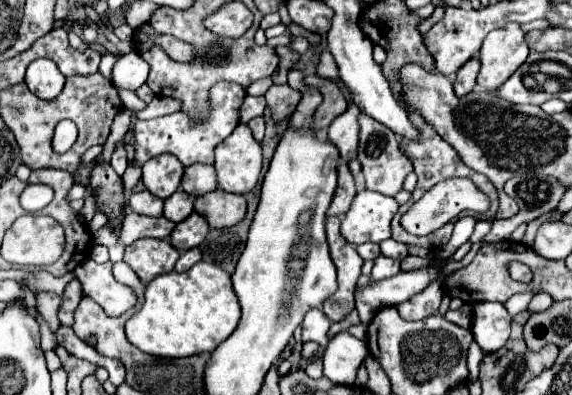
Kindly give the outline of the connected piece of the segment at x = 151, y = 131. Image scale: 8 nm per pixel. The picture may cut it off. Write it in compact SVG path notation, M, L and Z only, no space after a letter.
M220 81L210 89L210 111L206 115L206 119L196 119L190 117L186 111L178 111L172 115L164 115L164 117L156 117L150 121L136 121L134 123L134 161L132 165L142 167L148 159L162 155L162 153L172 153L180 159L180 163L184 167L192 165L192 163L214 164L214 147L224 141L234 127L240 123L240 105L242 99L246 97L246 91L242 87L238 87L236 83L230 81Z

